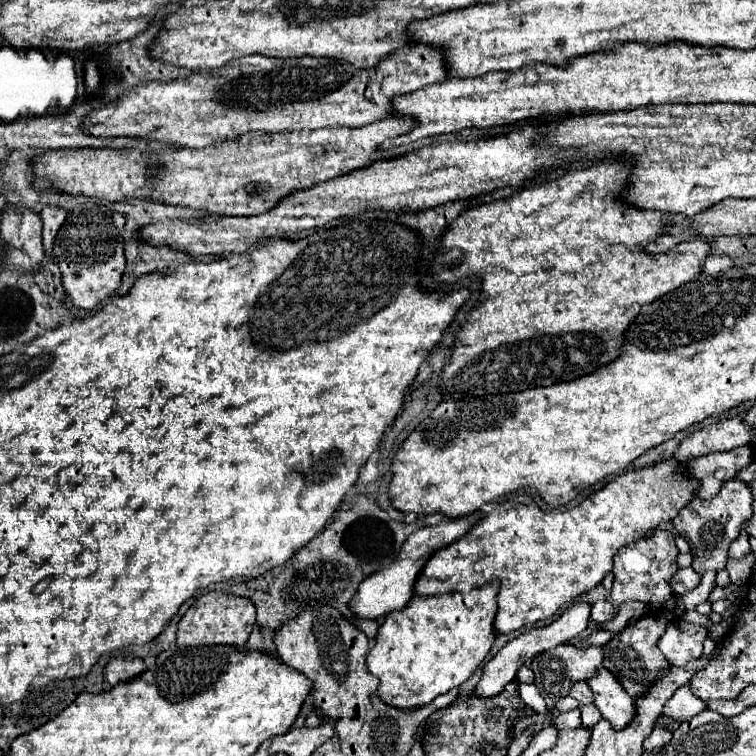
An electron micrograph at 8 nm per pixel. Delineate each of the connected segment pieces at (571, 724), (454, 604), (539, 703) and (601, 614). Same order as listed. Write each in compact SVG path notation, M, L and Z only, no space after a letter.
M573 709L573 711L567 711L567 713L561 713L559 717L555 717L551 721L551 725L557 729L575 729L581 725L581 715L579 715L579 709Z
M485 585L469 591L467 595L439 595L439 597L417 597L409 601L409 605L397 613L385 617L383 625L377 631L375 645L367 653L367 671L371 671L379 679L377 697L391 707L399 709L417 709L431 703L437 695L447 693L453 687L465 683L479 663L487 657L493 641L495 629L493 619L497 613L497 585Z
M519 685L519 695L521 695L521 699L531 707L531 709L535 709L537 713L541 713L541 715L545 715L547 713L547 705L545 705L545 701L541 699L541 693L539 693L539 689L535 687L535 685Z
M597 601L593 603L593 609L591 609L591 619L595 623L605 623L605 621L611 621L615 617L615 605L609 603L609 601Z

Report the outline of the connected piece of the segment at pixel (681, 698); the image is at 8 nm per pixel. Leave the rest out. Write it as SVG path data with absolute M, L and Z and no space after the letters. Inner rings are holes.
M683 685L675 691L675 695L665 703L661 715L669 717L673 721L689 721L691 717L699 715L705 709L705 703L693 695L693 691L689 689L689 685Z

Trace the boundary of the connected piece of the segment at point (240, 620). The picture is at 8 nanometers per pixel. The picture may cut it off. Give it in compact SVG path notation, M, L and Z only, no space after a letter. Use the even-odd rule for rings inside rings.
M213 591L201 595L195 605L183 615L177 631L179 647L197 647L197 645L233 645L243 649L255 625L255 607L249 599L227 595L223 591Z

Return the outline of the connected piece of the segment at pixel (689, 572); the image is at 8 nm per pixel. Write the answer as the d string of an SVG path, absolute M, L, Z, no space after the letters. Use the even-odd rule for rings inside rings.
M685 567L685 569L679 569L675 573L675 577L671 577L671 589L673 589L673 593L683 595L685 591L695 589L699 585L699 581L701 581L701 577L691 567Z

